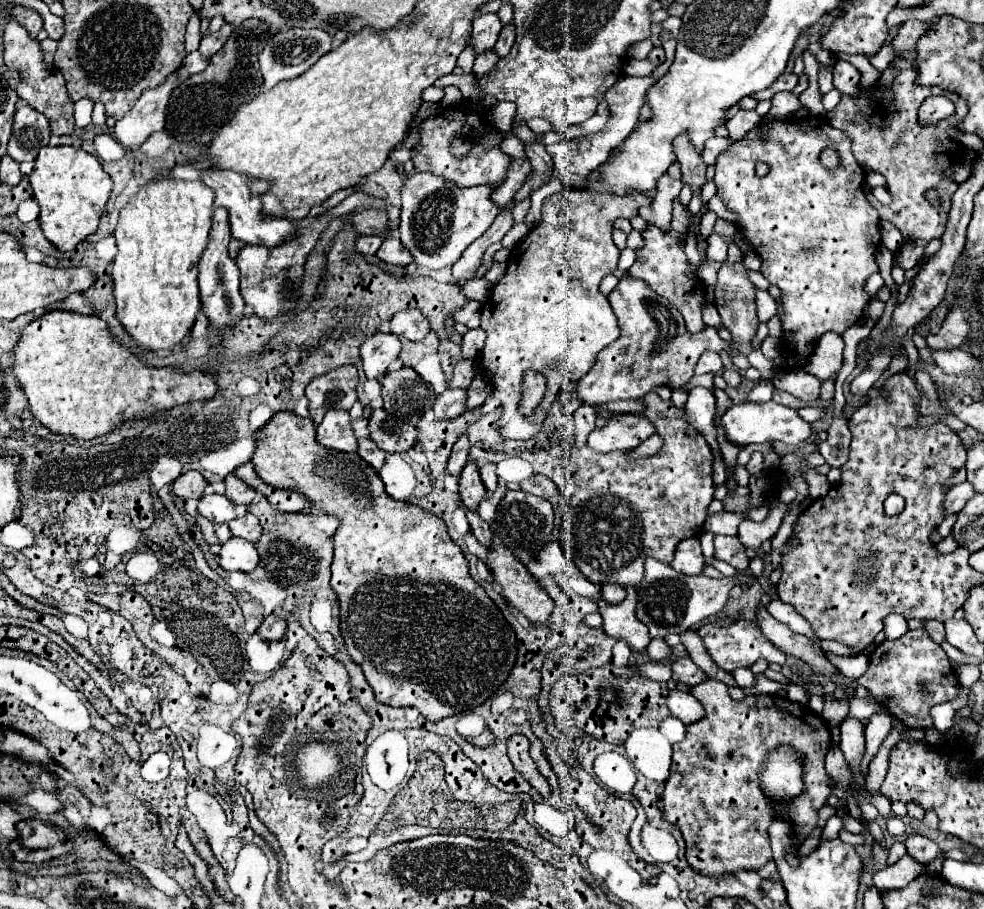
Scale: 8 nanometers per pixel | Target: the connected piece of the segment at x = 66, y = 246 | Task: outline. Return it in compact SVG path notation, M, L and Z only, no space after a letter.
M44 146L30 174L34 198L40 206L40 228L44 236L62 252L74 250L78 242L94 234L112 192L112 178L104 172L100 160L74 146Z

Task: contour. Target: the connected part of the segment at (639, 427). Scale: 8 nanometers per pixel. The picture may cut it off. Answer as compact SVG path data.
M616 414L608 418L602 428L594 428L588 436L586 446L598 454L608 454L614 450L630 450L640 446L656 430L652 422L640 414Z

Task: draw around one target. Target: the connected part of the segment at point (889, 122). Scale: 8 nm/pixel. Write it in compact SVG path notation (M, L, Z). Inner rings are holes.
M906 20L900 24L896 36L890 40L890 46L894 48L894 58L900 58L904 62L910 62L908 70L900 70L898 76L890 86L872 84L868 88L862 88L858 96L842 94L840 104L828 112L828 123L834 128L846 132L852 138L852 154L856 156L856 162L864 170L880 172L888 180L888 192L892 196L890 206L886 208L886 214L882 212L882 220L892 222L904 236L904 244L894 256L894 266L906 270L912 270L912 260L920 260L920 254L924 254L924 248L930 240L940 238L944 234L948 212L952 206L952 194L958 190L958 182L952 178L954 166L960 164L964 156L964 146L958 142L952 134L946 130L958 128L968 114L966 102L948 90L940 90L934 86L918 86L916 80L916 42L920 40L920 34L928 34L928 28L934 22L918 22L918 20ZM934 94L946 94L956 106L956 114L952 120L942 120L940 124L930 126L928 130L920 128L916 122L918 106L924 98ZM928 188L936 188L938 196L942 198L942 206L932 208L924 200L924 192Z

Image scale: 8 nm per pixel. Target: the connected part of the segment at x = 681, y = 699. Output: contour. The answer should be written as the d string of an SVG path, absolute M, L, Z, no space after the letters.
M678 689L669 691L667 705L674 718L682 720L686 726L704 716L705 711L692 695Z

